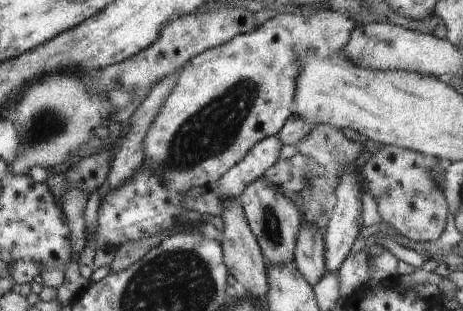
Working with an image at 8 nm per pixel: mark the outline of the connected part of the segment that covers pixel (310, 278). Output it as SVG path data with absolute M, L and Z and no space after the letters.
M302 221L293 261L299 273L312 287L325 275L323 224Z

